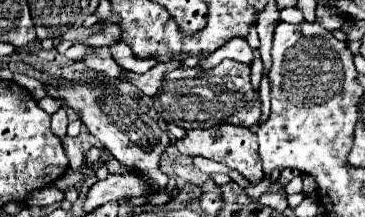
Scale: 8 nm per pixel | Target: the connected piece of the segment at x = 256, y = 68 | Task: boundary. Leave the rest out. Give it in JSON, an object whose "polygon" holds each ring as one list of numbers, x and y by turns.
{"polygon":[[255,51,255,61,251,65,251,81,255,85,255,89,259,91,259,85,261,85,261,77,263,77,263,63,259,59,259,53]]}

